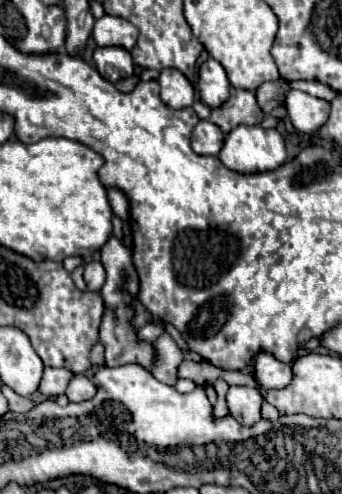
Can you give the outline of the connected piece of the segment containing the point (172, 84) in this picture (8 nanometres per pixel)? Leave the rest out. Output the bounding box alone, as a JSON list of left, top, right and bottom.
[158,68,194,108]

